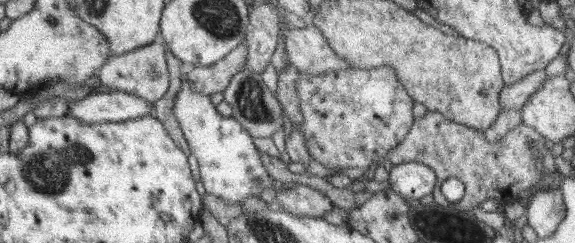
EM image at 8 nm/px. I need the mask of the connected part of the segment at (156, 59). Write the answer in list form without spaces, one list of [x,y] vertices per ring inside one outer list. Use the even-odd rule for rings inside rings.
[[[161,38],[155,44],[148,44],[122,55],[113,55],[97,72],[99,80],[113,91],[135,93],[155,103],[167,96],[167,92],[171,92],[171,84],[175,84],[175,72],[171,72],[171,56],[167,56],[167,51],[167,43]]]

